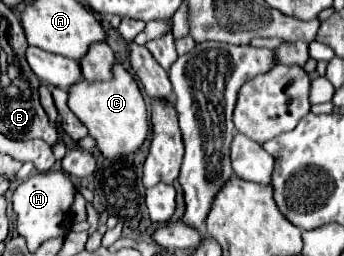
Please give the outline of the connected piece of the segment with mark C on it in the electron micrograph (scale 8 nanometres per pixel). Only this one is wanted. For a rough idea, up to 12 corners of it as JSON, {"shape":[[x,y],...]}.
{"shape":[[119,63],[111,81],[69,87],[69,109],[103,157],[137,151],[143,95]]}

